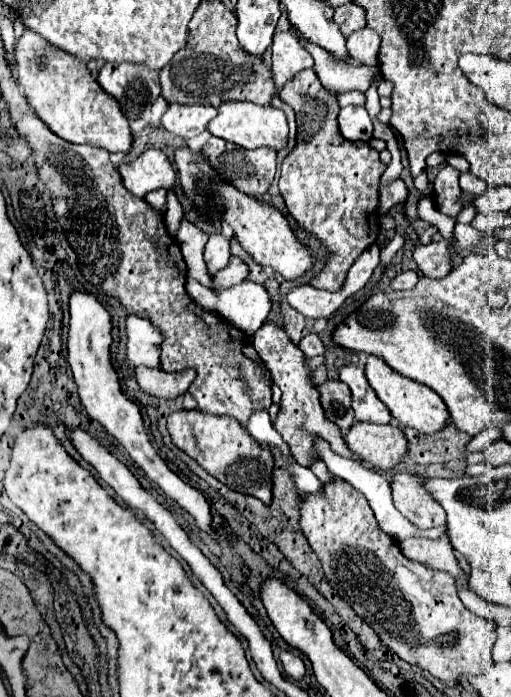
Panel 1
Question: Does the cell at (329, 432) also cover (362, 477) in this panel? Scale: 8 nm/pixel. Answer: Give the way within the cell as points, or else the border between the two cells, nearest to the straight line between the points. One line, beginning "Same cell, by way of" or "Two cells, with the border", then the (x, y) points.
Two cells, with the border (320, 459), (319, 453), (316, 451), (316, 447), (314, 447), (318, 439), (328, 443), (328, 447), (335, 454), (339, 454), (340, 457), (362, 461)

